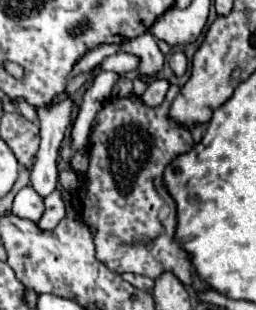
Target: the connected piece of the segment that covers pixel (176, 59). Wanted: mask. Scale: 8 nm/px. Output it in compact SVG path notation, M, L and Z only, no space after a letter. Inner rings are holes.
M176 53L172 55L172 73L176 77L182 77L186 73L186 65L188 65L188 59L184 53Z

